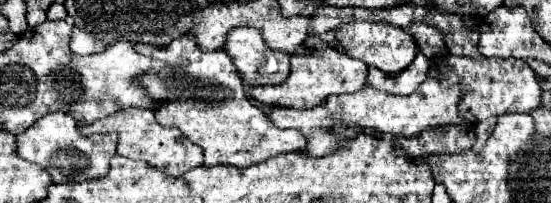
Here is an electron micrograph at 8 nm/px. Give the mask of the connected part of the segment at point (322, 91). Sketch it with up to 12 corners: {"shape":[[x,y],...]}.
{"shape":[[320,44],[290,56],[290,76],[248,98],[314,108],[330,94],[358,92],[368,66]]}

